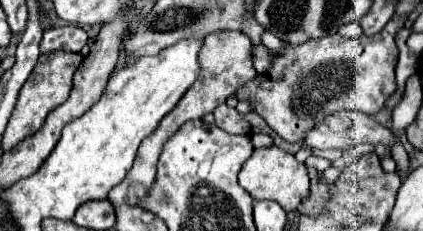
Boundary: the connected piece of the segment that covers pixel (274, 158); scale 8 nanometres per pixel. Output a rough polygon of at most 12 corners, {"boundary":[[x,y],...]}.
{"boundary":[[278,146],[256,148],[238,174],[254,200],[286,212],[308,196],[306,166]]}

